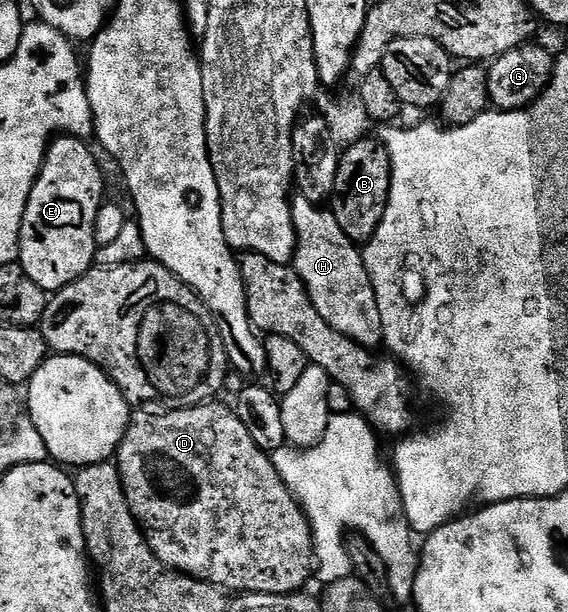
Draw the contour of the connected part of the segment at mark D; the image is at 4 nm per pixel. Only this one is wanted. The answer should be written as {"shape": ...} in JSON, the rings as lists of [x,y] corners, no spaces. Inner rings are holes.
{"shape":[[[208,402],[198,404],[192,408],[168,407],[167,412],[147,412],[151,410],[132,411],[131,421],[119,444],[119,450],[115,453],[113,460],[121,474],[123,489],[127,495],[129,506],[133,510],[135,519],[139,521],[153,554],[176,572],[184,572],[186,576],[192,576],[198,580],[204,580],[210,584],[226,590],[231,594],[258,594],[260,596],[289,596],[298,593],[307,584],[307,579],[312,579],[315,570],[315,539],[311,533],[311,523],[307,515],[303,513],[299,499],[285,486],[281,474],[277,474],[275,461],[268,453],[259,449],[257,442],[249,438],[249,430],[245,430],[245,422],[236,414],[234,407],[227,408],[220,402]]]}

